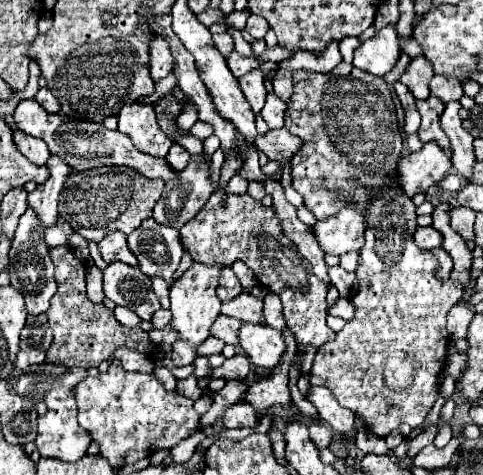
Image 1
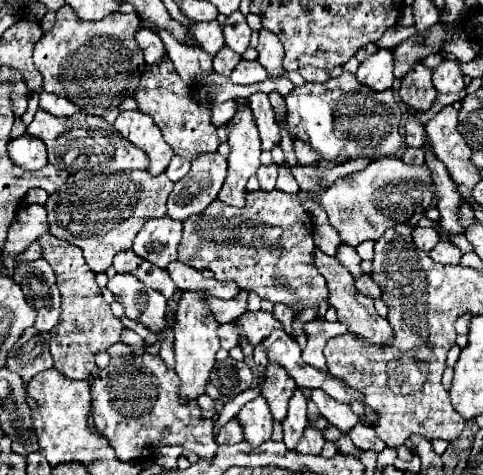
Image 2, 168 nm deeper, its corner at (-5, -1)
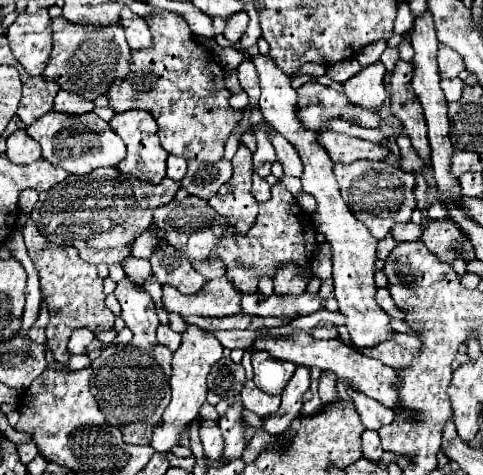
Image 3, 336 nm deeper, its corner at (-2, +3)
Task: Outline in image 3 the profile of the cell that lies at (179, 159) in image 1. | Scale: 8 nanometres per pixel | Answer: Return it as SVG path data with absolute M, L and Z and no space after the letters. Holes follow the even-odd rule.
M168 156L168 178L180 180L186 176L186 160L180 156Z

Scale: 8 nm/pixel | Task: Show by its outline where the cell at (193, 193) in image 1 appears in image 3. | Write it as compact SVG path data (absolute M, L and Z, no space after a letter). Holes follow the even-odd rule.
M220 160L214 164L188 162L188 174L182 178L182 186L202 200L208 200L218 192L218 188L228 182L232 176L232 164L228 160Z

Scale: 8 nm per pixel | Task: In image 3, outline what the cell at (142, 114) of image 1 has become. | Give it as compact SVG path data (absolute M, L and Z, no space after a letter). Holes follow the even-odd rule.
M128 110L122 114L116 114L110 120L110 128L124 140L126 144L126 158L122 160L122 164L118 164L116 168L124 174L130 174L142 182L150 182L150 184L160 184L162 178L166 176L166 158L168 152L160 146L158 140L158 128L156 128L156 120L144 112L144 110Z

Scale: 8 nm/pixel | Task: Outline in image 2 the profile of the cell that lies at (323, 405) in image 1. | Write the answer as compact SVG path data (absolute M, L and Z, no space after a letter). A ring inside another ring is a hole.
M355 424L355 426L347 432L347 436L349 436L361 450L375 450L375 452L385 450L385 442L383 442L381 438L377 438L373 426L369 426L369 424L361 424L361 426Z

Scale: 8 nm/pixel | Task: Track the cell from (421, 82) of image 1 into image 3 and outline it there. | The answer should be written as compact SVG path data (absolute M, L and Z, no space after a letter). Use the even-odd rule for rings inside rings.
M398 60L390 76L390 106L392 106L392 114L400 118L404 126L404 134L410 138L412 146L426 162L430 158L426 120L420 102L410 90L410 80L412 80L412 64Z

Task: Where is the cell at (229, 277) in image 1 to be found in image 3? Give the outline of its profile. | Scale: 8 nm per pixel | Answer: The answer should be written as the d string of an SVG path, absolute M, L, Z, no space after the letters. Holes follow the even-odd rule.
M166 244L166 248L158 248L158 252L150 258L150 264L152 274L160 280L160 284L170 284L182 294L194 294L206 282L204 276L194 270L190 260L186 260L186 256L170 244Z

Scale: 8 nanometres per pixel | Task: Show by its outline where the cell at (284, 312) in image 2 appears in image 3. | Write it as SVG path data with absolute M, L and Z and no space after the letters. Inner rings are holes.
M284 264L278 270L278 276L274 278L274 294L302 294L308 286L308 280L300 276L300 272L292 264Z

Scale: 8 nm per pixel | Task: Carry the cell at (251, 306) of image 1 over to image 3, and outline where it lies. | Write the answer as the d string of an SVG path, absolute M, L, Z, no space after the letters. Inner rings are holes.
M220 276L206 280L202 286L202 292L196 294L182 294L174 286L162 286L162 304L166 306L166 312L176 312L180 316L188 314L198 314L198 316L230 316L240 312L240 292L226 280L226 276Z

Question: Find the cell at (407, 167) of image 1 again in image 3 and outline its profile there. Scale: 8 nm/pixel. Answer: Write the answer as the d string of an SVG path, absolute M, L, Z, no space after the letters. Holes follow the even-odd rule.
M358 160L352 164L334 164L334 174L342 192L342 198L346 204L354 204L354 214L362 220L362 224L378 238L382 240L388 230L396 222L408 222L412 210L416 208L414 198L414 176L408 172L402 172L394 162L390 160Z

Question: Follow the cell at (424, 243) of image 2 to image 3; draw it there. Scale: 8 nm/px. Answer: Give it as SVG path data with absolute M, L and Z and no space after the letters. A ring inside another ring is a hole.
M404 222L404 224L394 224L390 232L396 242L414 242L414 240L420 240L422 226L412 224L412 222Z

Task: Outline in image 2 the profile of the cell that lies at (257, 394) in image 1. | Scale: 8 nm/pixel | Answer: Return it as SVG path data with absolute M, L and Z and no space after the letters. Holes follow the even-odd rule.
M261 396L249 400L241 408L237 418L243 426L245 440L251 442L253 446L259 446L271 438L273 416L269 416L269 404L265 404L265 400Z

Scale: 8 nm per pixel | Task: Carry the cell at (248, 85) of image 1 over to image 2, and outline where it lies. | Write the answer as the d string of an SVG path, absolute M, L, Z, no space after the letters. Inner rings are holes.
M255 92L249 98L249 104L251 104L259 134L261 134L261 148L271 150L273 144L277 144L281 140L281 134L279 134L279 126L275 122L273 108L269 104L269 96L265 92Z

